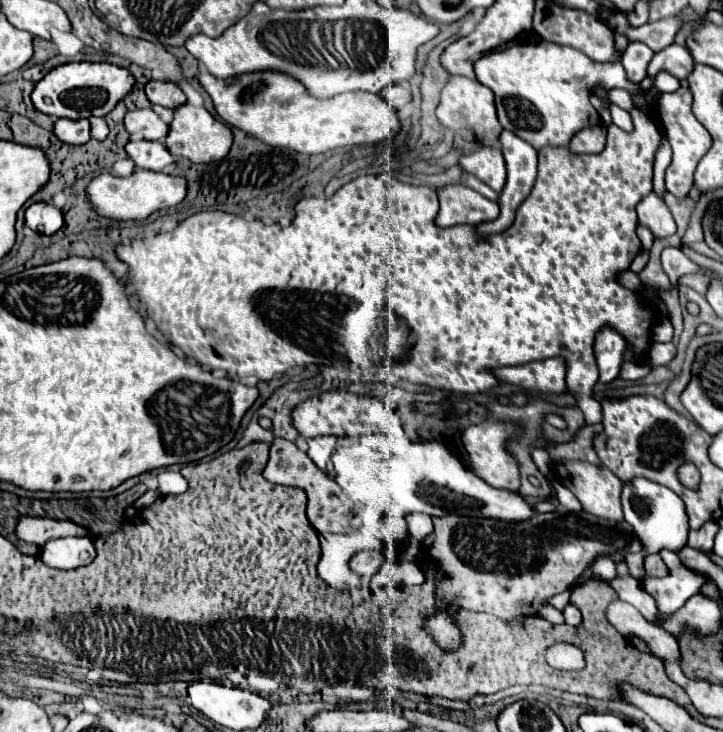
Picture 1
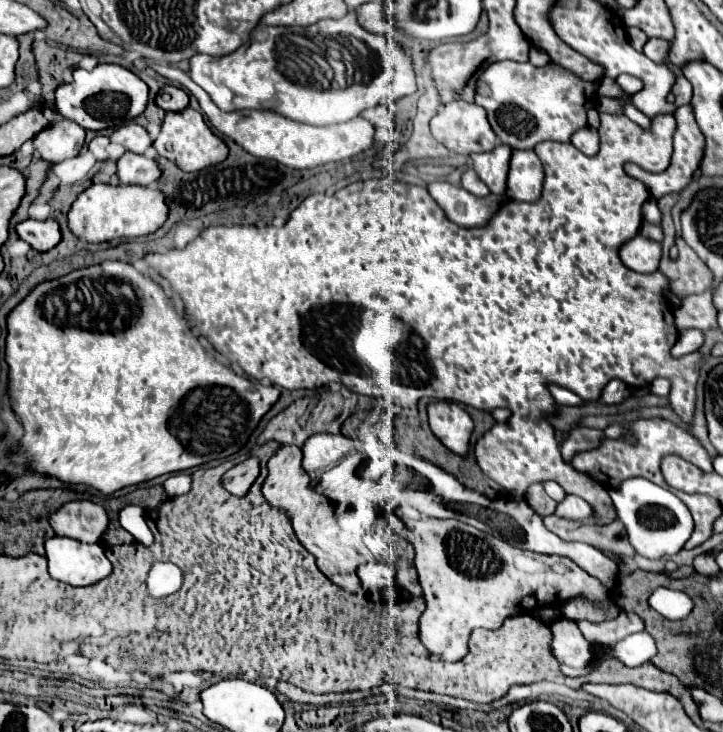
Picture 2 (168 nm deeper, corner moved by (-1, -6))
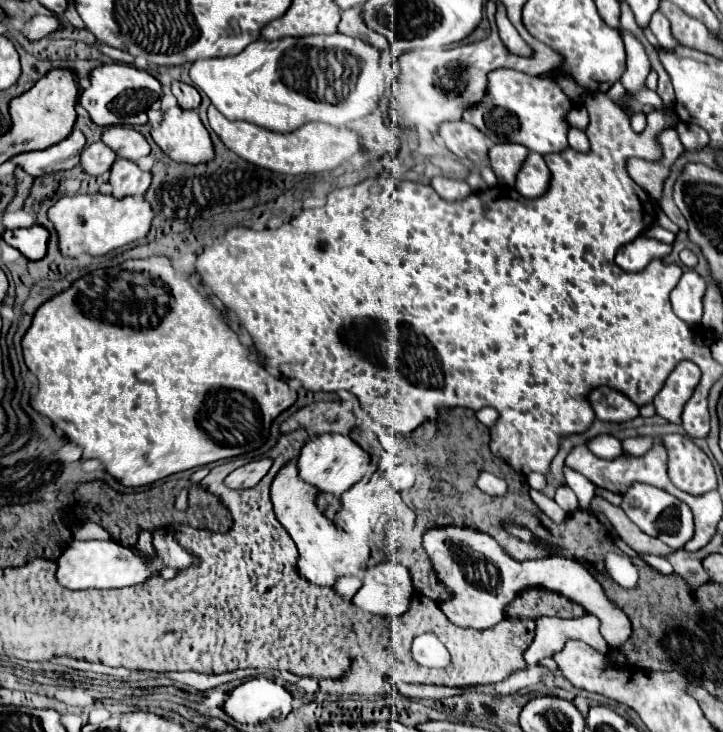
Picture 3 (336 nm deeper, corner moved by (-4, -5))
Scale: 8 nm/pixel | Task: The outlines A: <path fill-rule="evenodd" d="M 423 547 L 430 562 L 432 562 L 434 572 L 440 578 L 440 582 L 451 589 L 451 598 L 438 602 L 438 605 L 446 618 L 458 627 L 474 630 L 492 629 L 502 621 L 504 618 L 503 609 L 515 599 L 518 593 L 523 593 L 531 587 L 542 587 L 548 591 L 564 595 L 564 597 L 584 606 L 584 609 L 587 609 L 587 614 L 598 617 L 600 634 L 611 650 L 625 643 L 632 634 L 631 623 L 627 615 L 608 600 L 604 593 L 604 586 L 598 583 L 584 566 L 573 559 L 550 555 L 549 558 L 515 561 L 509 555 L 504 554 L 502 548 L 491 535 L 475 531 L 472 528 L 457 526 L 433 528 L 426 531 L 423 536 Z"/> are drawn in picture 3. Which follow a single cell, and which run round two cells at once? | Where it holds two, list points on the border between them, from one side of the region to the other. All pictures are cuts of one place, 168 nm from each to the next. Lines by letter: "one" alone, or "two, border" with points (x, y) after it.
A: one

